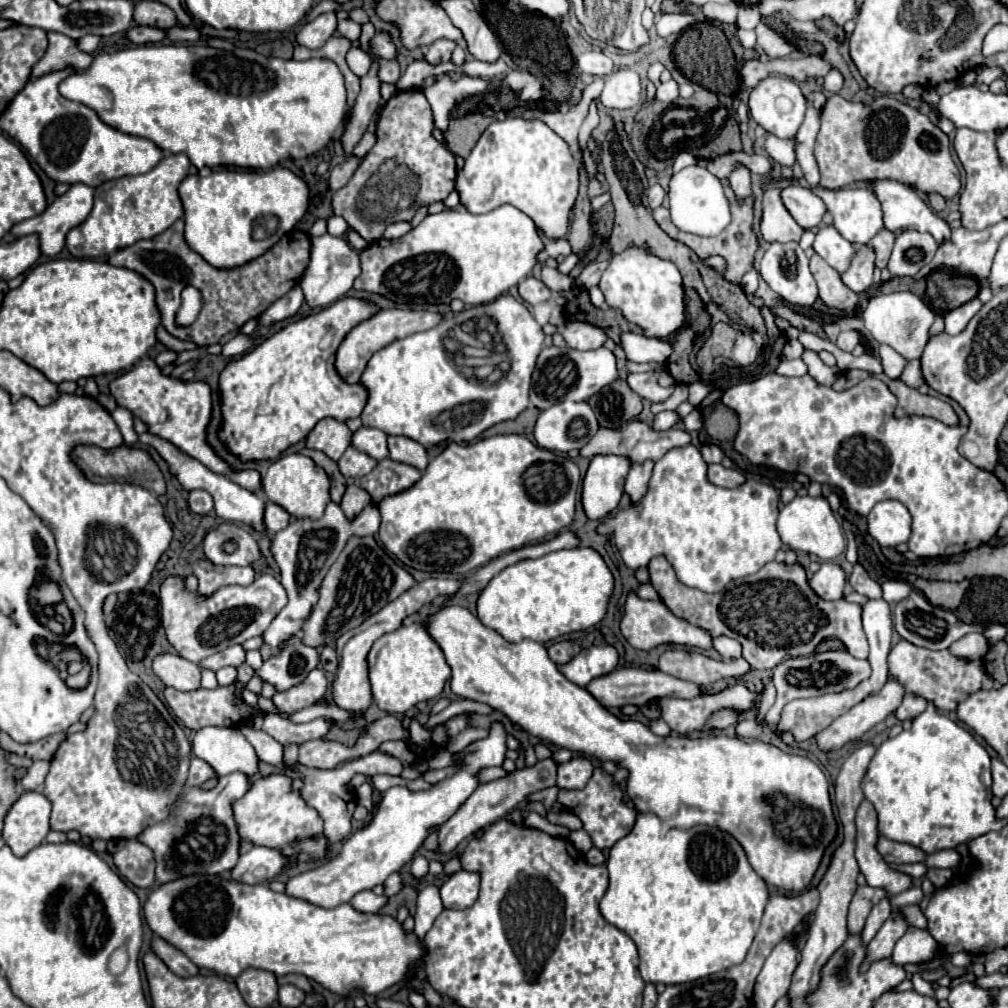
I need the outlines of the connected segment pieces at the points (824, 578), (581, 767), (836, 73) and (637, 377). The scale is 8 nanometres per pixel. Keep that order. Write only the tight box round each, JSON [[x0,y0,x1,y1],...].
[[809,563,845,599],[557,757,593,789],[823,69,845,93],[629,373,669,403]]

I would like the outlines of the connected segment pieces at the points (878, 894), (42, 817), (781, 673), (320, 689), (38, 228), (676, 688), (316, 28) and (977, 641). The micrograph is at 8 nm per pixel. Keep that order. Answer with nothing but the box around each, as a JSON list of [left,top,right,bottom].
[[847,887,887,935],[5,791,51,857],[767,651,871,723],[273,669,329,713],[3,183,93,257],[587,669,703,709],[297,13,337,49],[949,633,989,661]]

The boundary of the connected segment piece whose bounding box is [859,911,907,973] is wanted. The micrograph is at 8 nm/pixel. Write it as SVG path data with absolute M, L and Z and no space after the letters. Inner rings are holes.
M893 911L893 915L883 923L883 927L877 931L877 935L867 945L867 953L865 953L865 959L859 967L859 971L865 973L871 967L871 963L887 959L891 955L895 943L905 935L905 931L907 931L907 923L899 915L899 911Z

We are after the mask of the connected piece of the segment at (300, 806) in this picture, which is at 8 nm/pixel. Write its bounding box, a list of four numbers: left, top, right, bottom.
[233,773,327,861]

